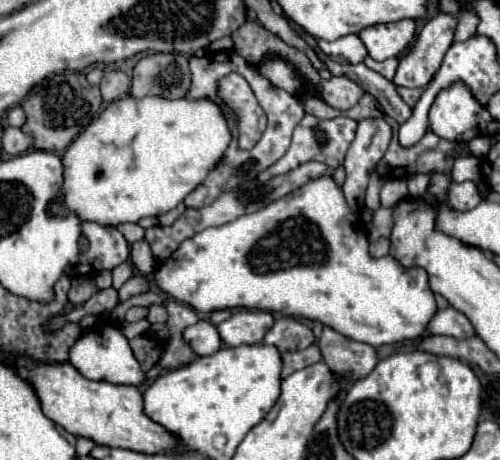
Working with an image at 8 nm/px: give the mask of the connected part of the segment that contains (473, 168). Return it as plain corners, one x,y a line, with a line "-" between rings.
461,155
455,159
455,167
451,171
453,181
479,181
481,179
481,159
475,155

